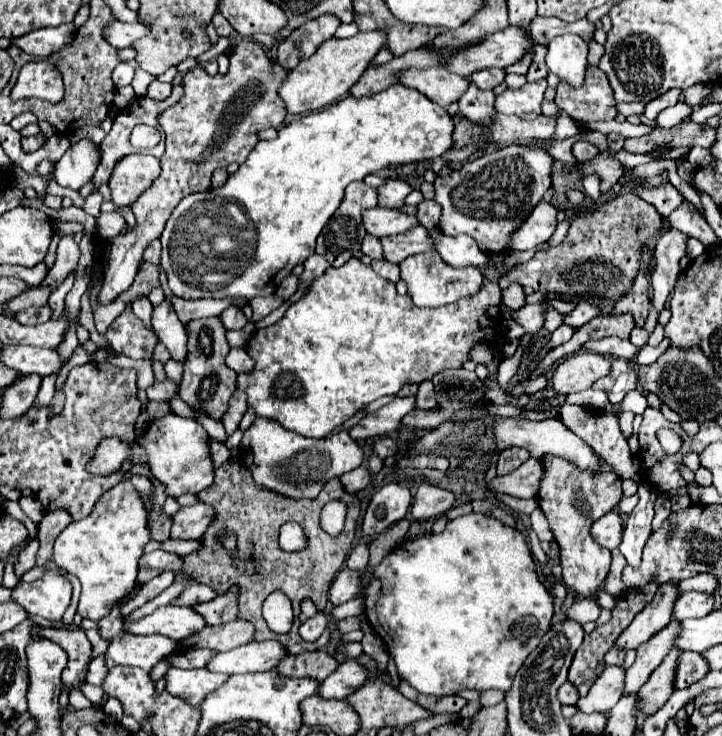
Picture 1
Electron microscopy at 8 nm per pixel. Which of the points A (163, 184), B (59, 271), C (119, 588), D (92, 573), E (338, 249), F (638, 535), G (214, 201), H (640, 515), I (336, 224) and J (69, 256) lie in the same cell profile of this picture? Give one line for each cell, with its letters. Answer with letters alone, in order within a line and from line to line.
A
B J
C D
E I
F H
G

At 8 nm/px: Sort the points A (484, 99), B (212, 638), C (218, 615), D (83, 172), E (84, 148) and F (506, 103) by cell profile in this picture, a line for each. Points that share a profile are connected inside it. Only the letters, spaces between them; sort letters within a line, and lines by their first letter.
A
B
C
D E
F

